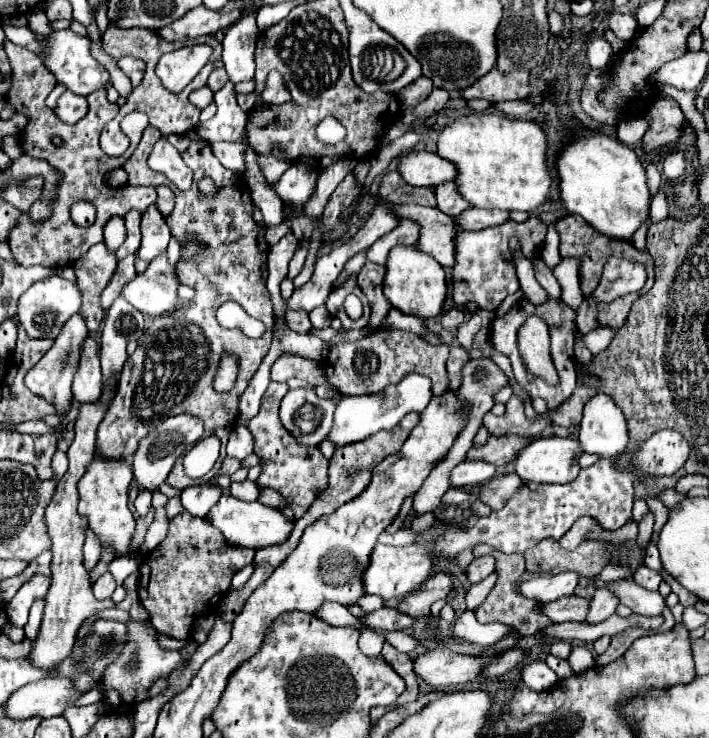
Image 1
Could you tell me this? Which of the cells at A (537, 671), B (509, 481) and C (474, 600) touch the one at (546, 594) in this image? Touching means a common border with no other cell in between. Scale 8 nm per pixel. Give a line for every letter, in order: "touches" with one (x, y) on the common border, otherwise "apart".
A: apart
B: apart
C: apart

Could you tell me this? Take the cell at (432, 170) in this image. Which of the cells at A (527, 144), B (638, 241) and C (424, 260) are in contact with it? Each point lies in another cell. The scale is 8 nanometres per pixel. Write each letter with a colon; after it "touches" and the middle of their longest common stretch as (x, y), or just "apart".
A: touches (451, 162)
B: apart
C: apart

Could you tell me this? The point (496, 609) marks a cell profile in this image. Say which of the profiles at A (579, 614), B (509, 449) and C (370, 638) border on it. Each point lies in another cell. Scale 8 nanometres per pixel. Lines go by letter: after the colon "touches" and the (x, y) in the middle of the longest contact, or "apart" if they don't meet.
A: touches (547, 615)
B: apart
C: apart

